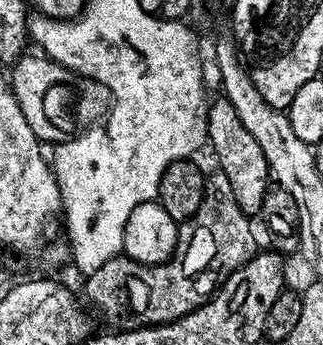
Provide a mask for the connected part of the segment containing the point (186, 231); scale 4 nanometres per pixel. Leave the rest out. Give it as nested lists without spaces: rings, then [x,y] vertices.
[[[214,172],[214,175],[210,174],[205,179],[203,199],[200,200],[195,214],[179,225],[176,248],[169,262],[162,262],[158,266],[145,266],[125,256],[108,260],[100,264],[96,272],[85,275],[85,301],[90,301],[89,305],[95,311],[103,310],[108,317],[118,318],[117,325],[122,328],[158,326],[162,322],[176,320],[205,304],[207,298],[221,286],[226,277],[259,253],[260,246],[254,243],[254,230],[250,227],[250,222],[251,219],[240,208],[240,204],[236,204],[236,196],[228,184],[228,176]]]

